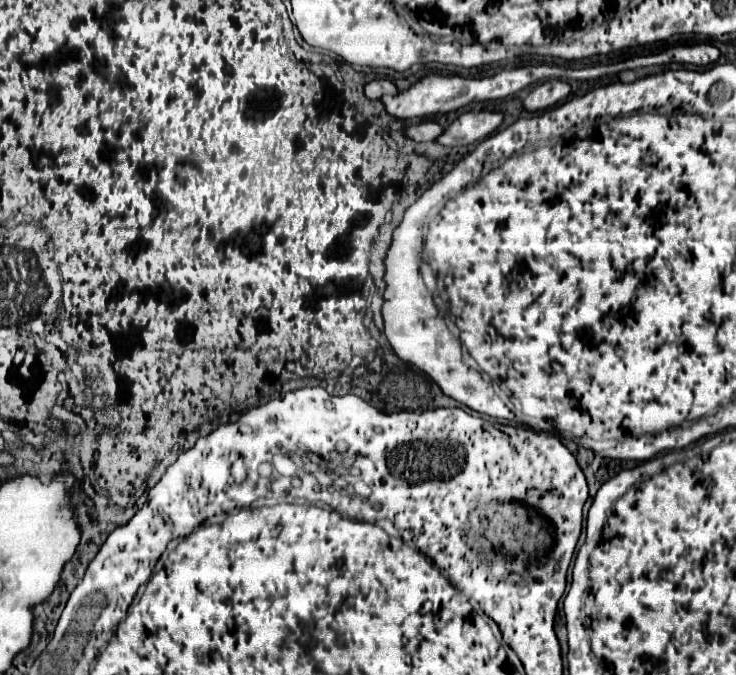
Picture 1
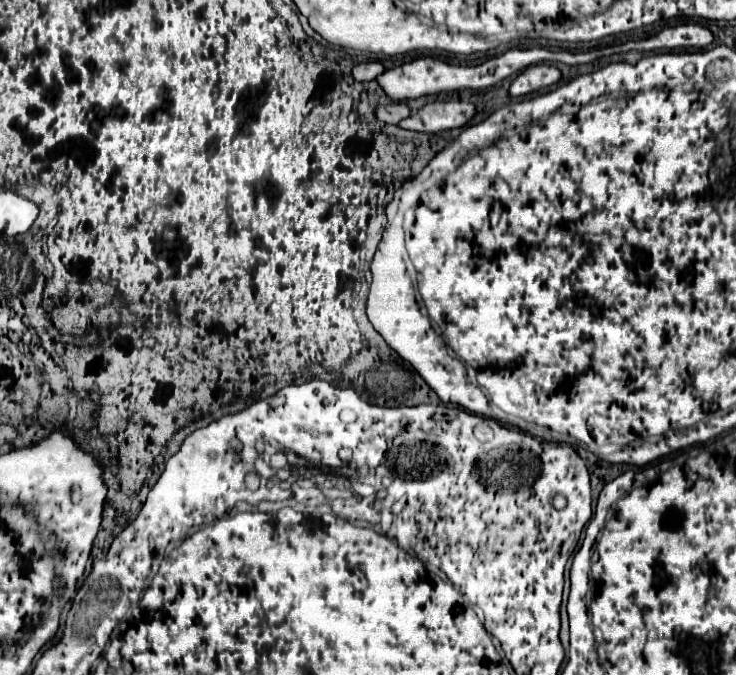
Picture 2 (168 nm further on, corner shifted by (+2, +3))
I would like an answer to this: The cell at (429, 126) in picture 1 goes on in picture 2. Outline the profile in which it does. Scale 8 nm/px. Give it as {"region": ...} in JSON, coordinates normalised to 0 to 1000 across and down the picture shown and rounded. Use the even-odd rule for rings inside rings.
{"region":[[[534,153],[534,156],[526,156],[526,159],[512,159],[512,173],[515,173],[515,179],[520,179],[520,182],[542,185],[548,176],[558,173],[558,164],[556,164],[556,159],[548,156],[548,153]]]}

